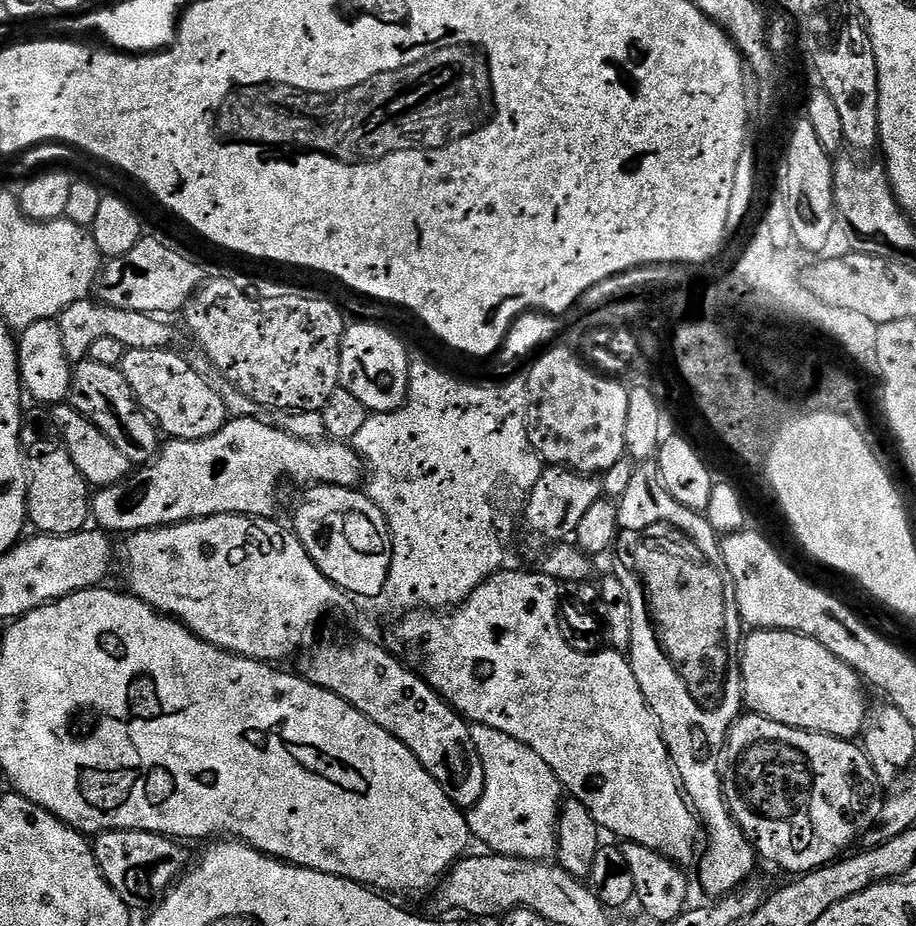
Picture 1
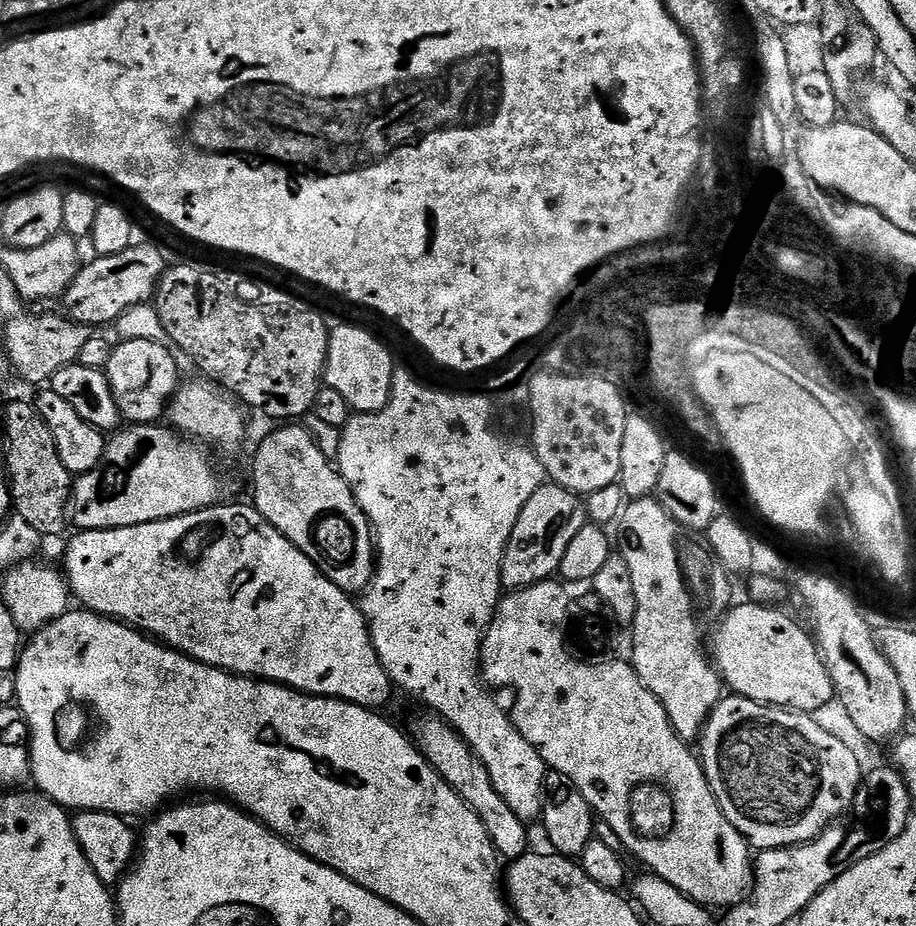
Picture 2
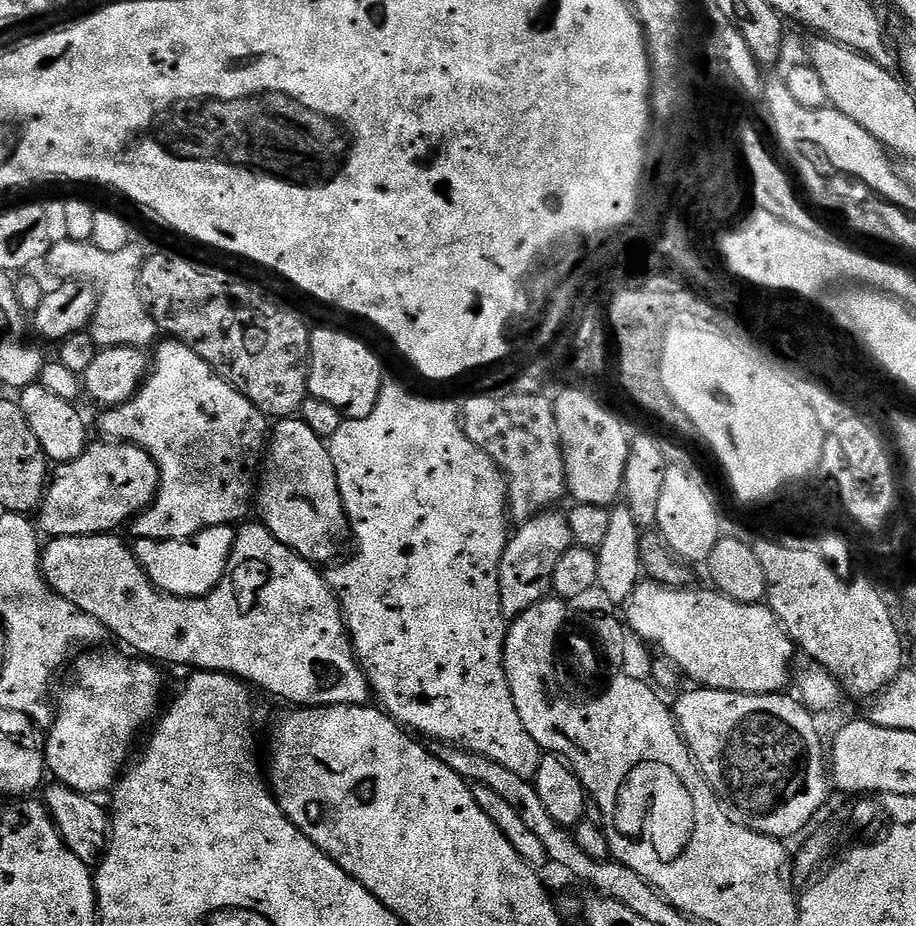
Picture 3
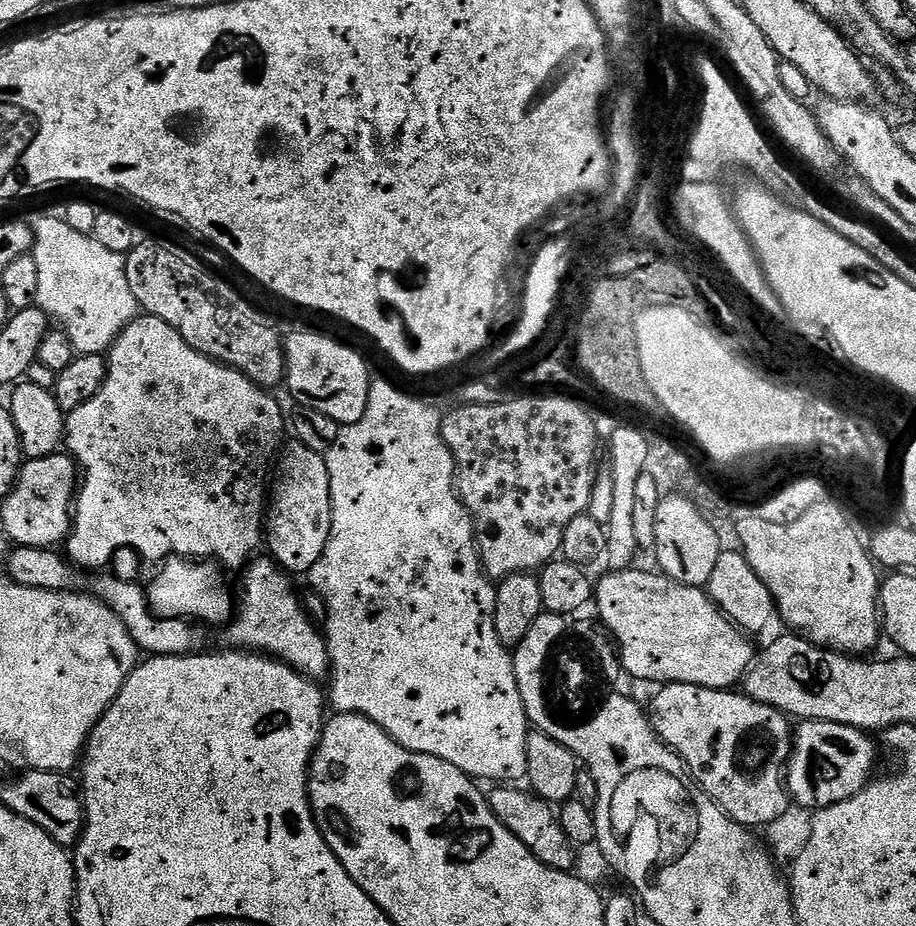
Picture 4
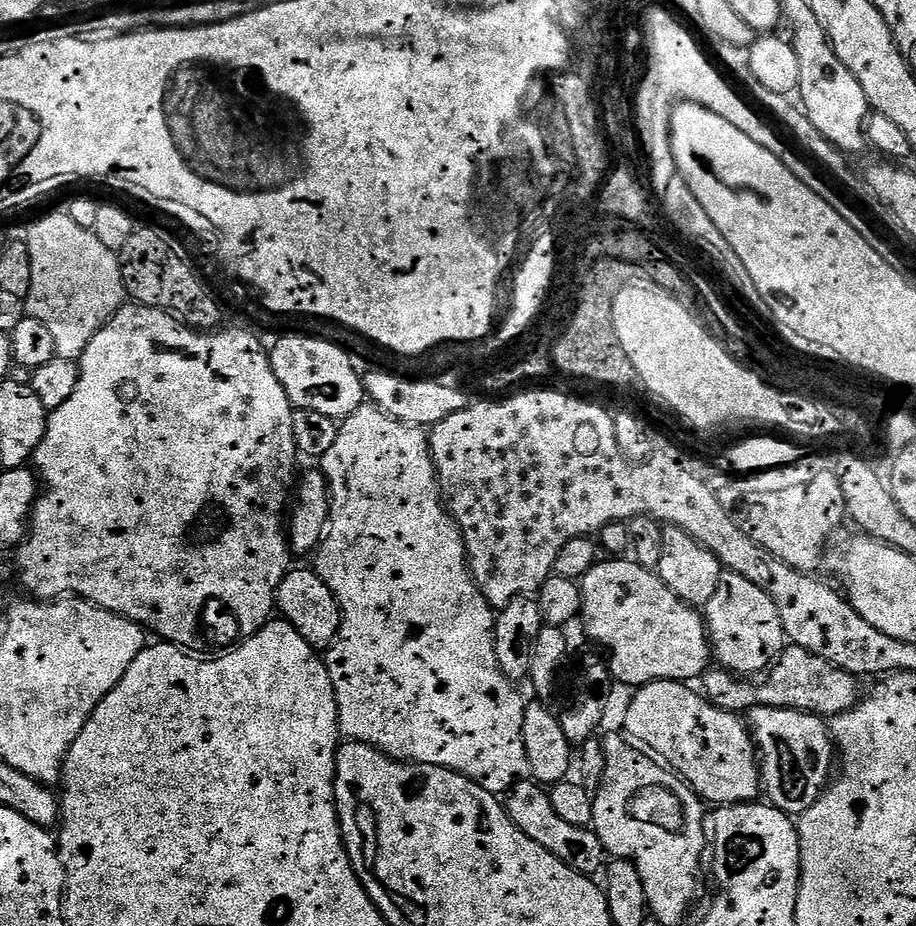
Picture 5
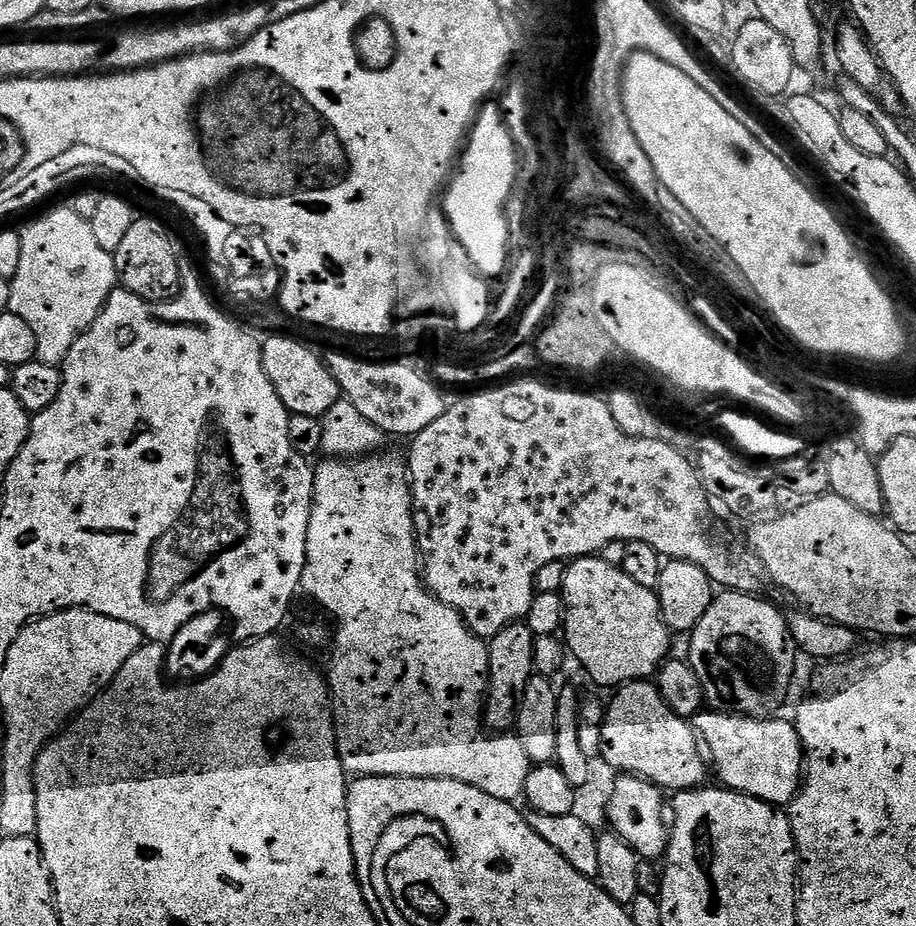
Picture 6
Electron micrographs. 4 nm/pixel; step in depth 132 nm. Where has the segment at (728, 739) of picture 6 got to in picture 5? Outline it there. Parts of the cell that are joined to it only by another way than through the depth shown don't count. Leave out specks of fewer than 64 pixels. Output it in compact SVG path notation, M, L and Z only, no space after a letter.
M749 708L746 723L756 745L760 783L767 803L798 818L818 802L833 775L834 745L829 727L821 717L796 708Z

